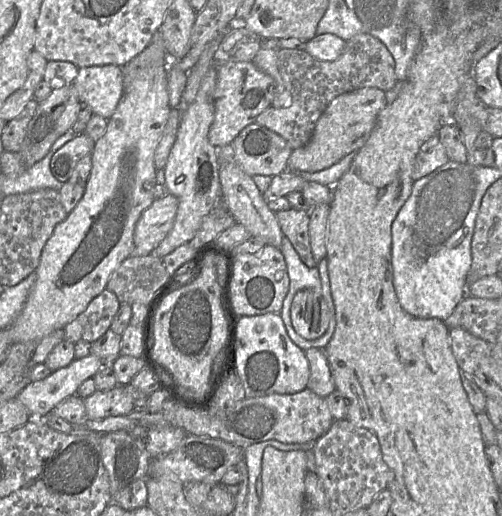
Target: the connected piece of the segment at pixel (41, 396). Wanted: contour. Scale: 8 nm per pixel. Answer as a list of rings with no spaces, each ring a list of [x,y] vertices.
[[[90,354],[82,359],[75,358],[68,366],[58,369],[56,371],[52,371],[51,374],[39,381],[29,382],[19,393],[18,399],[20,402],[27,408],[30,419],[39,420],[53,412],[53,409],[65,398],[77,394],[78,387],[89,378],[93,378],[95,374],[101,369],[103,365],[111,365],[105,364],[99,357],[94,354]]]

